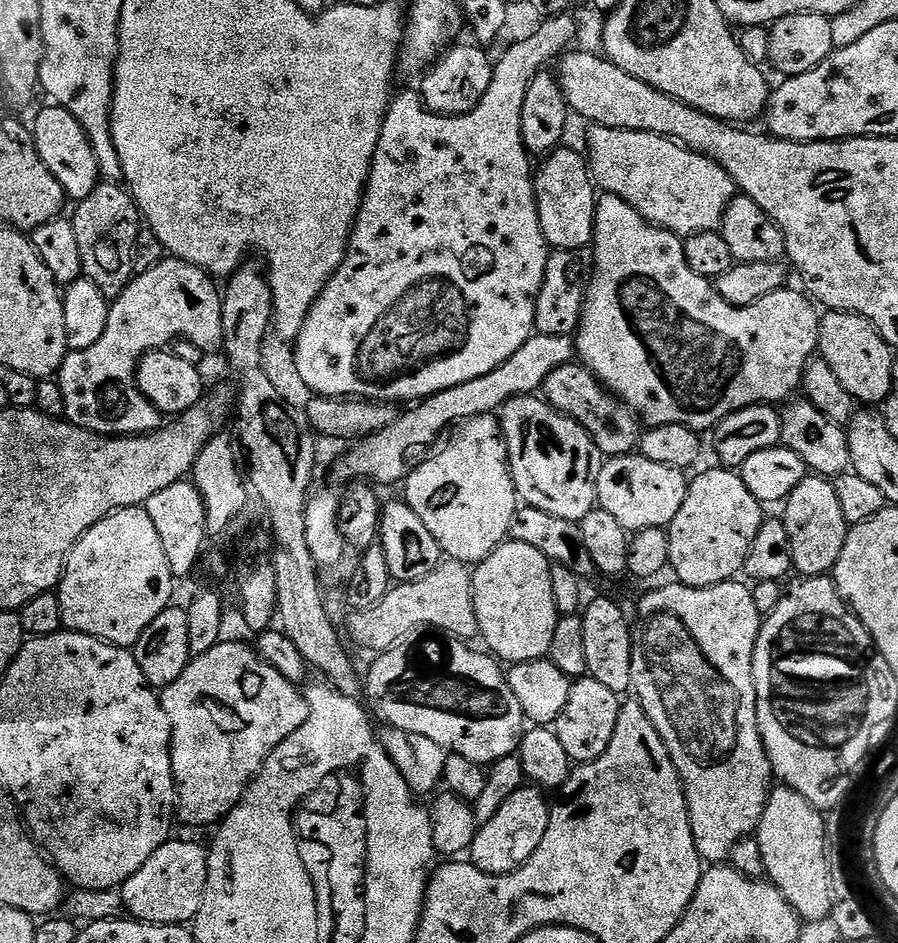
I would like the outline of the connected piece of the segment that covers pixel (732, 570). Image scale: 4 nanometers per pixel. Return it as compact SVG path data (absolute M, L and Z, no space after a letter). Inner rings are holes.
M715 466L701 476L692 476L686 502L682 502L682 510L678 510L678 518L669 524L666 531L670 542L671 571L676 571L675 579L687 588L709 588L715 584L724 584L727 580L741 575L746 558L750 554L750 546L754 538L758 538L758 530L763 526L766 513L759 500L746 490L746 482L732 470L723 466Z

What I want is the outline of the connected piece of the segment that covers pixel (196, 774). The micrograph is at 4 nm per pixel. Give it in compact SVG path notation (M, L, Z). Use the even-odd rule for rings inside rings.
M227 642L218 643L214 646L214 650L193 658L186 666L186 670L182 670L182 678L178 678L178 682L163 689L164 709L172 723L172 773L176 779L176 811L179 823L181 820L182 823L189 824L192 828L210 827L211 829L232 813L234 805L244 797L248 785L262 770L266 758L270 758L273 750L282 742L286 742L286 738L290 738L290 734L294 734L294 730L298 730L306 722L309 703L307 695L300 691L297 685L292 684L274 666L268 664L255 647L247 648L244 644L227 644Z

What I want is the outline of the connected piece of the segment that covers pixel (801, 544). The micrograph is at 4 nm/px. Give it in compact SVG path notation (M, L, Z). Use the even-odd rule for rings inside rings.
M809 474L783 505L782 519L790 534L790 550L794 550L793 569L801 577L826 576L835 568L848 537L850 525L842 518L842 505L838 502L835 483L831 479Z

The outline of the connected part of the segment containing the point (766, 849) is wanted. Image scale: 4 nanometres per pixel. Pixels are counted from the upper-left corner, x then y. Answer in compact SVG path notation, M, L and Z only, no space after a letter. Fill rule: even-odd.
M773 787L768 805L756 828L754 838L762 850L762 862L767 879L790 902L801 921L825 920L832 914L832 877L826 862L826 842L830 835L824 822L824 812L793 788Z

